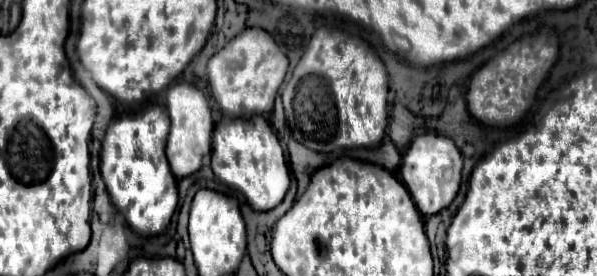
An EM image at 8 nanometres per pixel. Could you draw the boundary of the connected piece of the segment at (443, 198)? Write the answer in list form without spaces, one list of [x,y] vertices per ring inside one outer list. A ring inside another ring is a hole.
[[[425,132],[411,142],[411,146],[403,156],[401,178],[403,184],[407,184],[409,194],[423,216],[433,216],[453,202],[461,184],[461,168],[463,168],[461,152],[453,144],[453,140]]]

